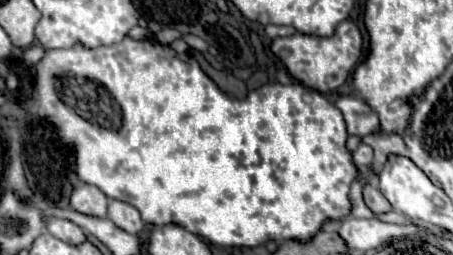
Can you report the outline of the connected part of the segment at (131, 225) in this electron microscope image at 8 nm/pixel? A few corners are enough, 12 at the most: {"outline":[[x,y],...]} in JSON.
{"outline":[[109,200],[107,218],[129,234],[143,230],[137,208]]}

